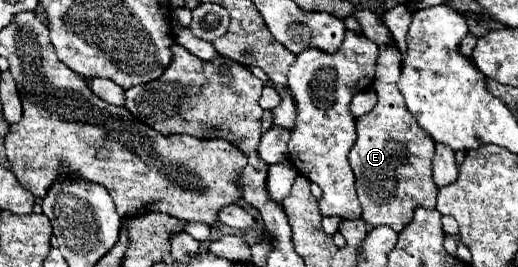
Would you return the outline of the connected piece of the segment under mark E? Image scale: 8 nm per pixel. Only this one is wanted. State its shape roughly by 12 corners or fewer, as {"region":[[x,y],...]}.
{"region":[[378,46],[378,104],[348,154],[362,220],[400,232],[436,206],[434,140]]}

